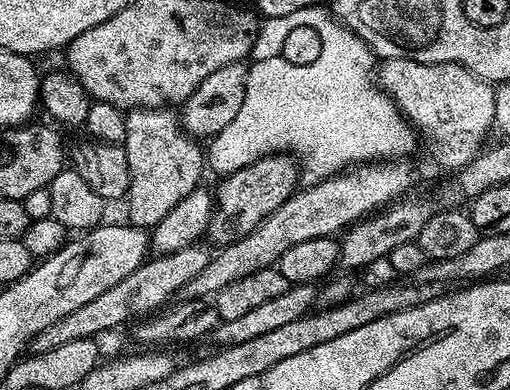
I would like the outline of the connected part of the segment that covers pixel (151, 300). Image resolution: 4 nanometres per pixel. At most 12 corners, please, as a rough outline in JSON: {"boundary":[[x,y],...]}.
{"boundary":[[204,245],[145,259],[58,317],[27,354],[100,337],[149,316],[206,269]]}

